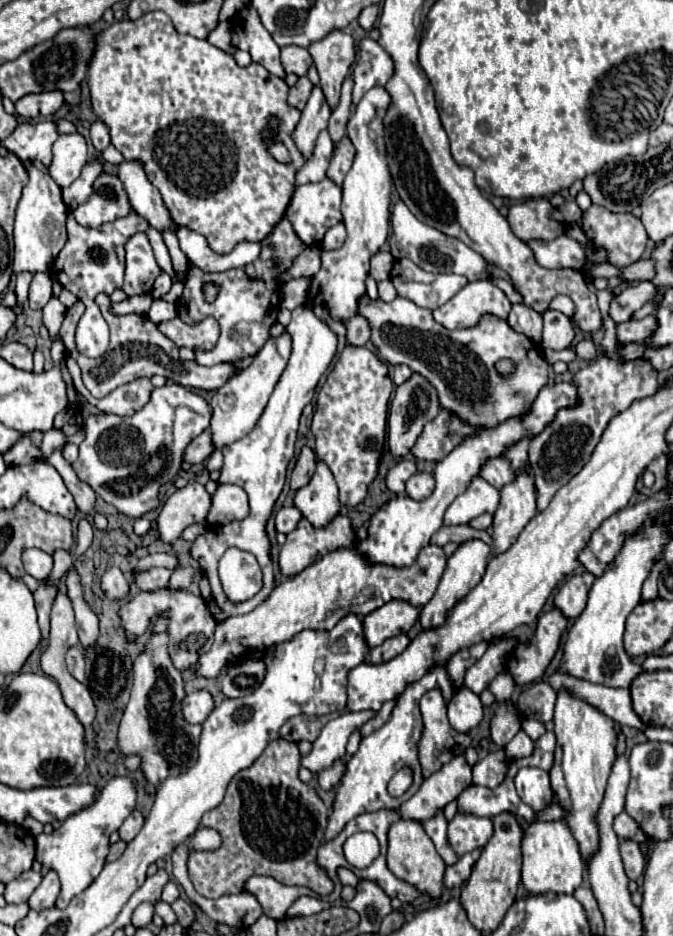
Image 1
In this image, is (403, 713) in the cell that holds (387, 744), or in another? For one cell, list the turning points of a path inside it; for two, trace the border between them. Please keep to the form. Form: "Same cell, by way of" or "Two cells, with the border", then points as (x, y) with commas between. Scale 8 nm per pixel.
Same cell, by way of (388, 744)

